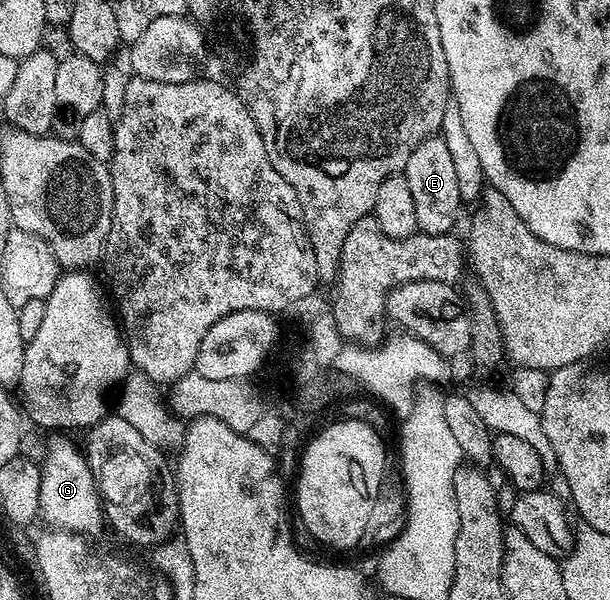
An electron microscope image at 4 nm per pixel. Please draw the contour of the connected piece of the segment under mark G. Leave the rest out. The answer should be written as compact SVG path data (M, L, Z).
M51 436L47 442L47 455L41 458L41 500L39 501L39 513L42 521L48 522L48 527L64 530L80 536L92 536L99 529L104 529L105 515L103 512L103 500L99 496L99 490L95 487L95 477L91 475L91 469L87 463L87 455L70 442L67 436Z

